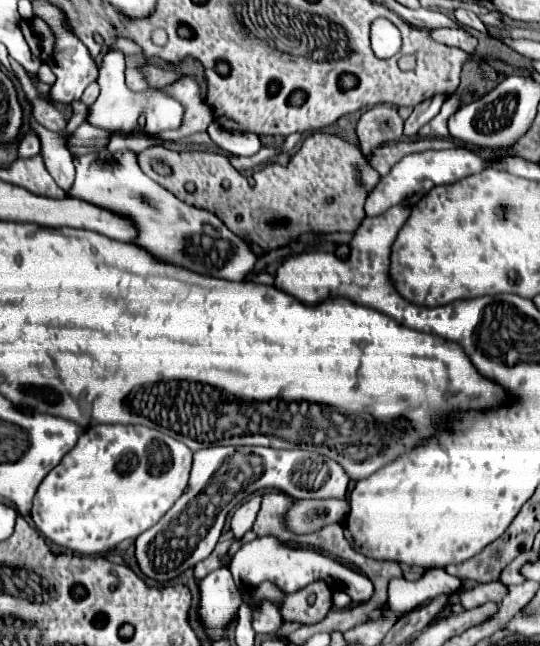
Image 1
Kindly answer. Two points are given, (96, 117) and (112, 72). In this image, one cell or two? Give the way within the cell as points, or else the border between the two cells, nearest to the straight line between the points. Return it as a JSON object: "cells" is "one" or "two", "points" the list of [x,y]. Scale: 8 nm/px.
{"cells":"one","points":[[111,95]]}

